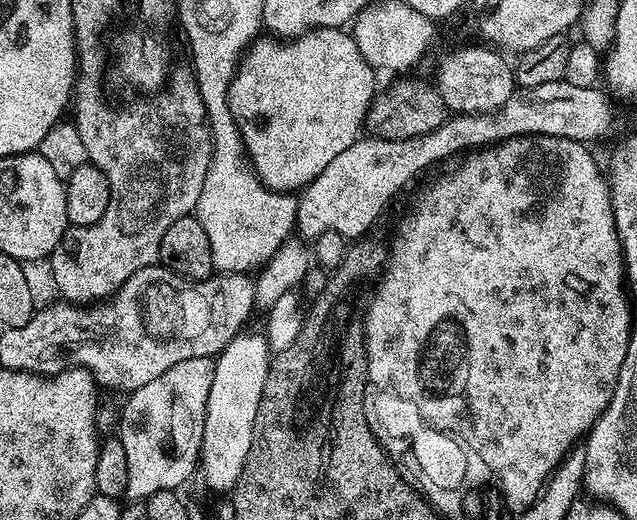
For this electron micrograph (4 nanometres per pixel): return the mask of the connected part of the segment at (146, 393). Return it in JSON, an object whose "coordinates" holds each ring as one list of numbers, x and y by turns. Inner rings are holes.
{"coordinates":[[210,356,177,362,171,369,159,374,158,378,153,378,126,397,117,438,123,442,127,459,128,499,146,500,159,492,176,491,196,473,200,463,203,426,206,422,207,396,210,394,211,382,214,381,215,364,216,361]]}

